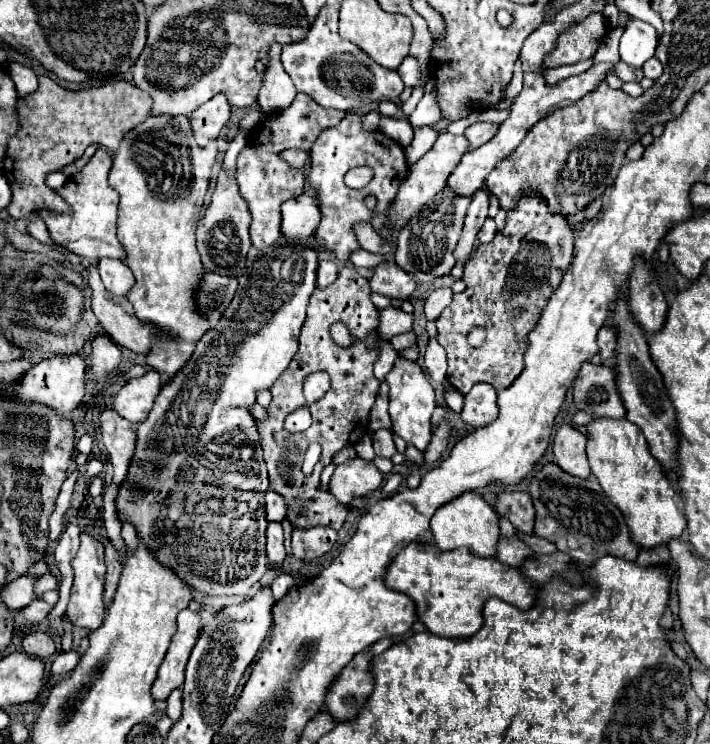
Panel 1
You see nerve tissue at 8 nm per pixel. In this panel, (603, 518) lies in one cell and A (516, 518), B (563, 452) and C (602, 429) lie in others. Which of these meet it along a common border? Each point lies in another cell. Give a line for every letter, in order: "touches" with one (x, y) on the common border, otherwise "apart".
A: touches (534, 511)
B: touches (571, 474)
C: touches (619, 510)

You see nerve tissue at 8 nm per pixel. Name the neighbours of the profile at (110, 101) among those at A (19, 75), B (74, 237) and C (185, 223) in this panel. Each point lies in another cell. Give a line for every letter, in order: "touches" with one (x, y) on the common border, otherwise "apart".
A: touches (35, 89)
B: touches (56, 211)
C: touches (127, 133)

